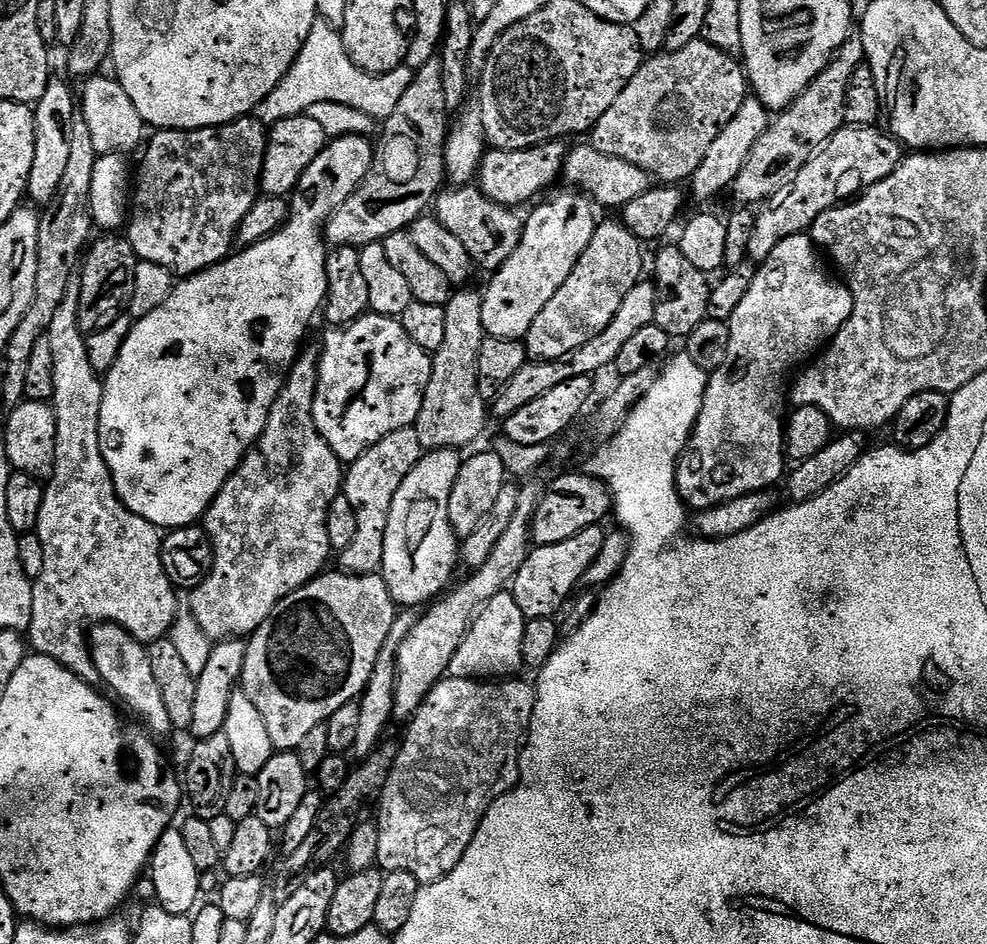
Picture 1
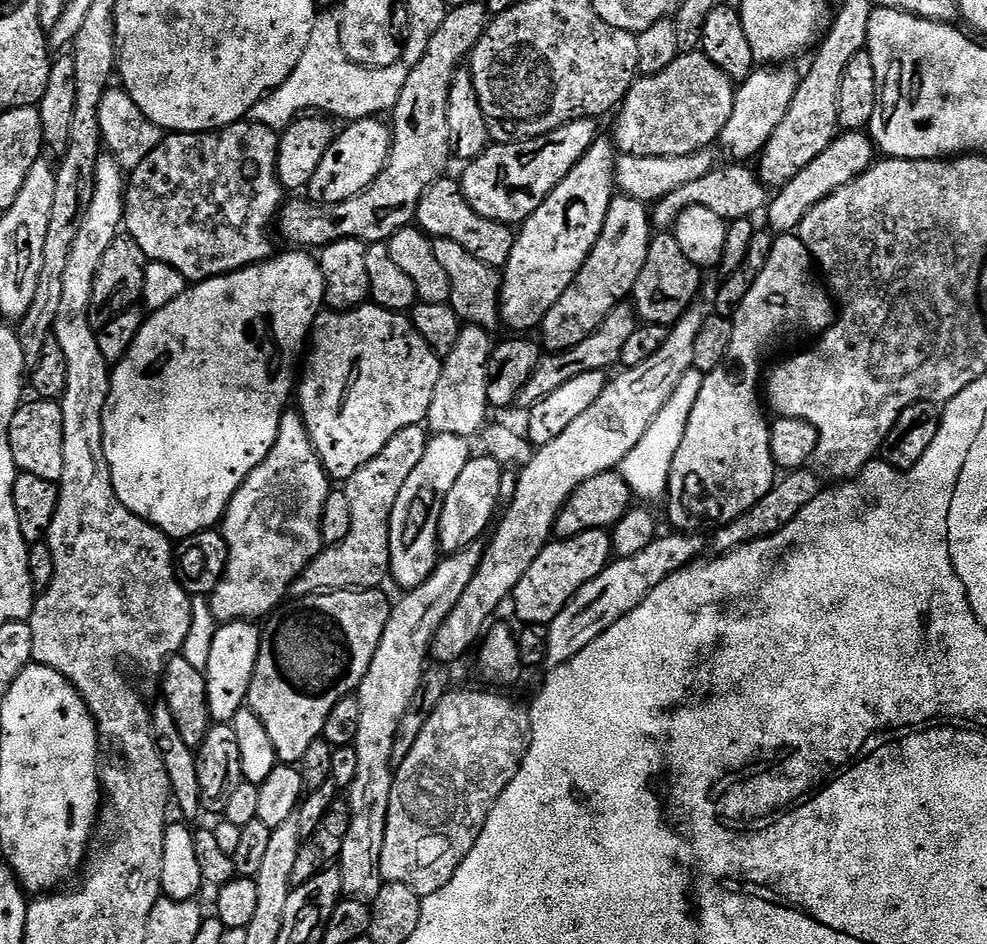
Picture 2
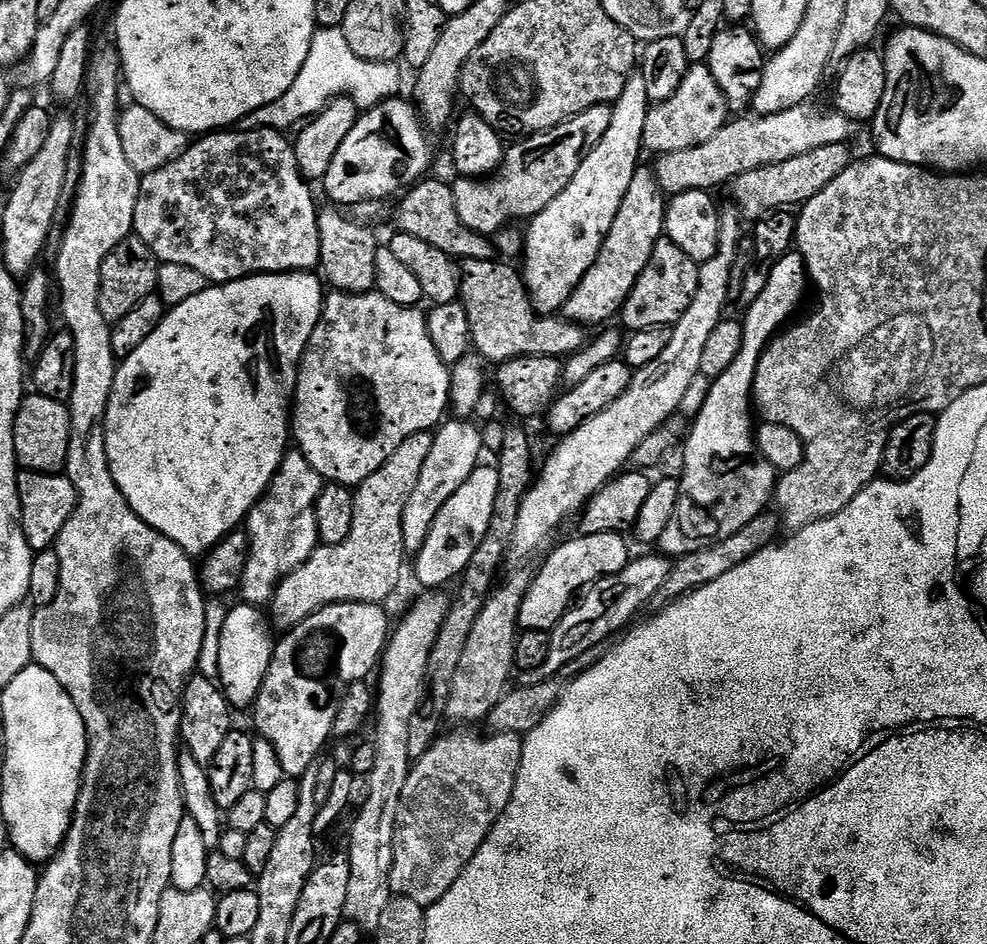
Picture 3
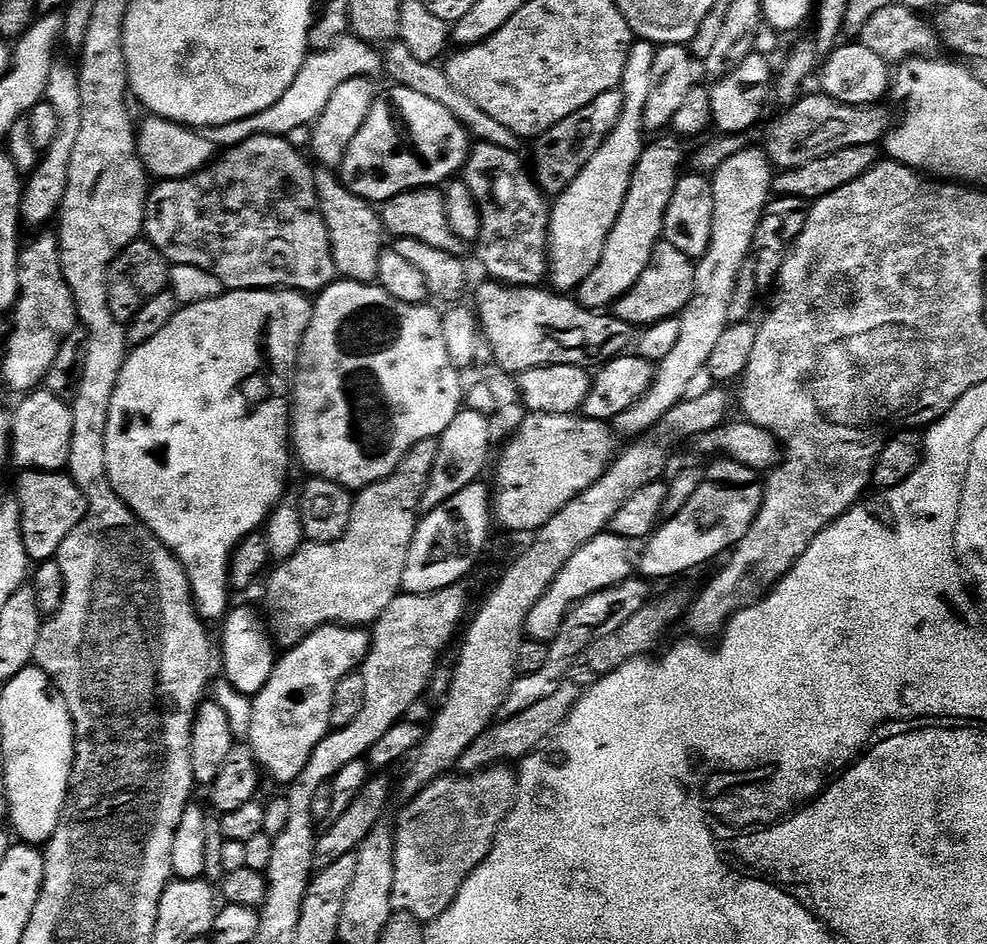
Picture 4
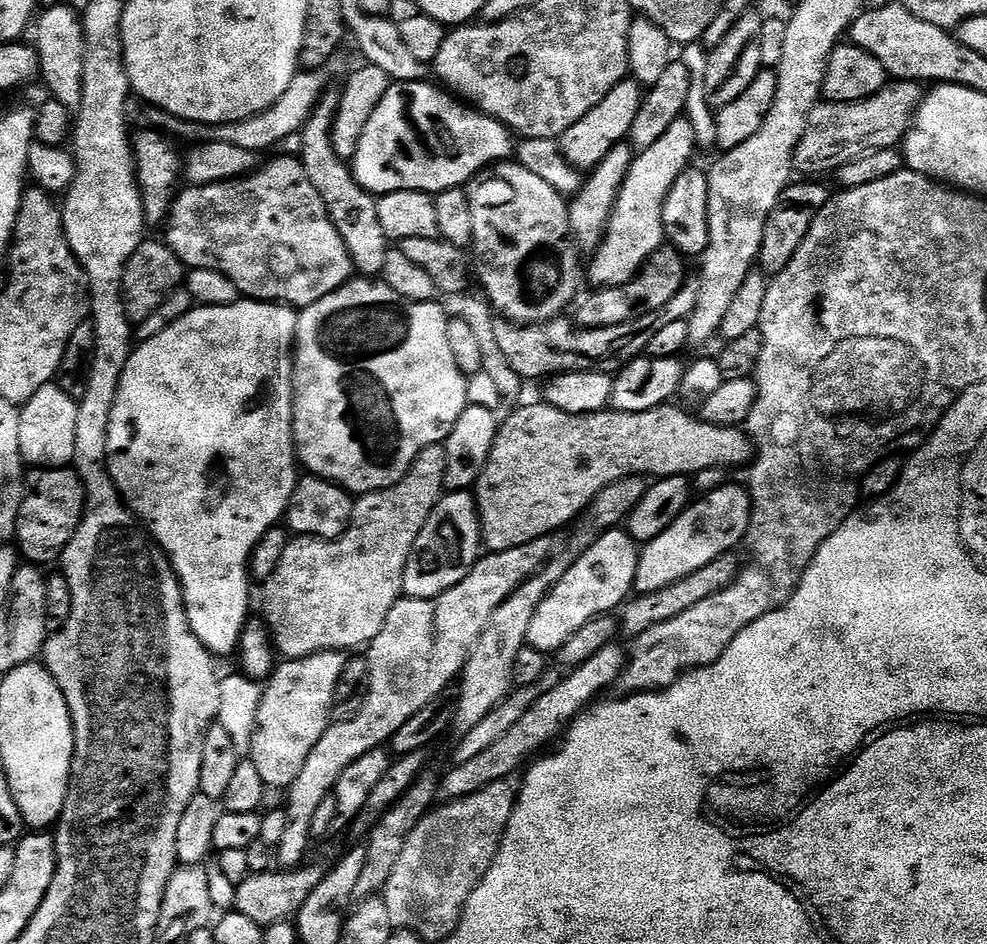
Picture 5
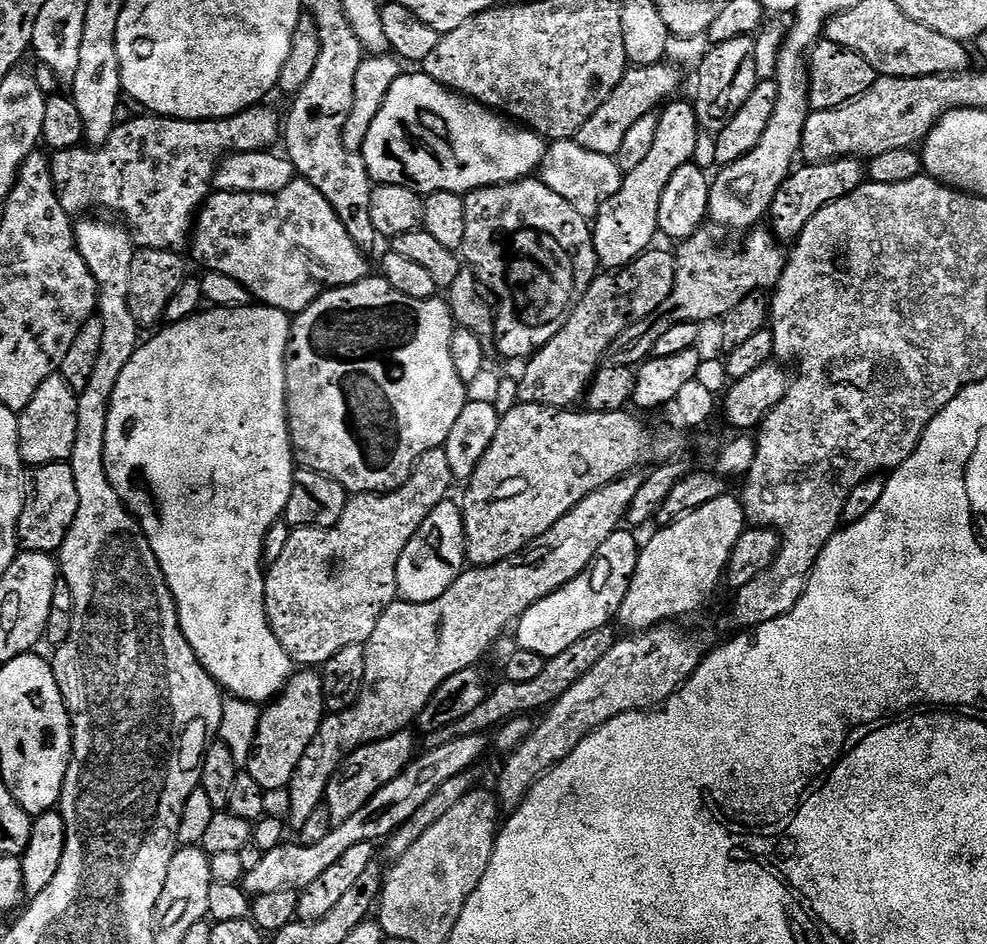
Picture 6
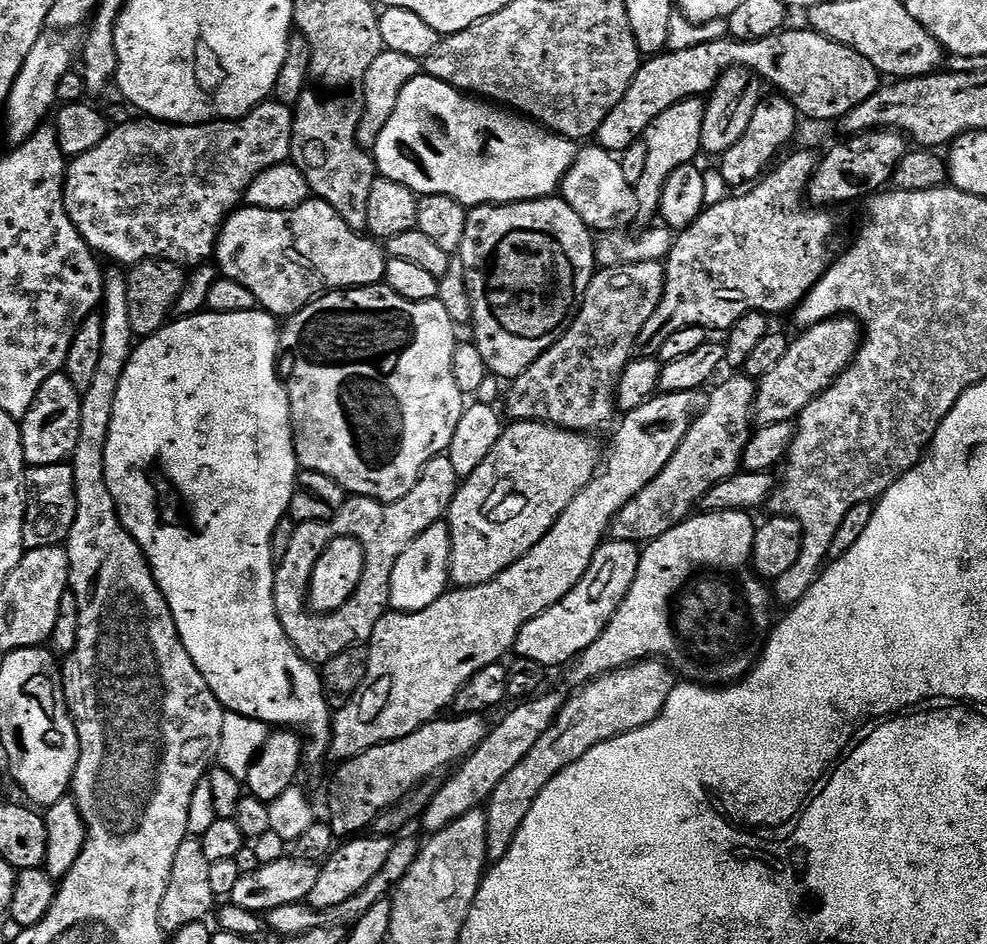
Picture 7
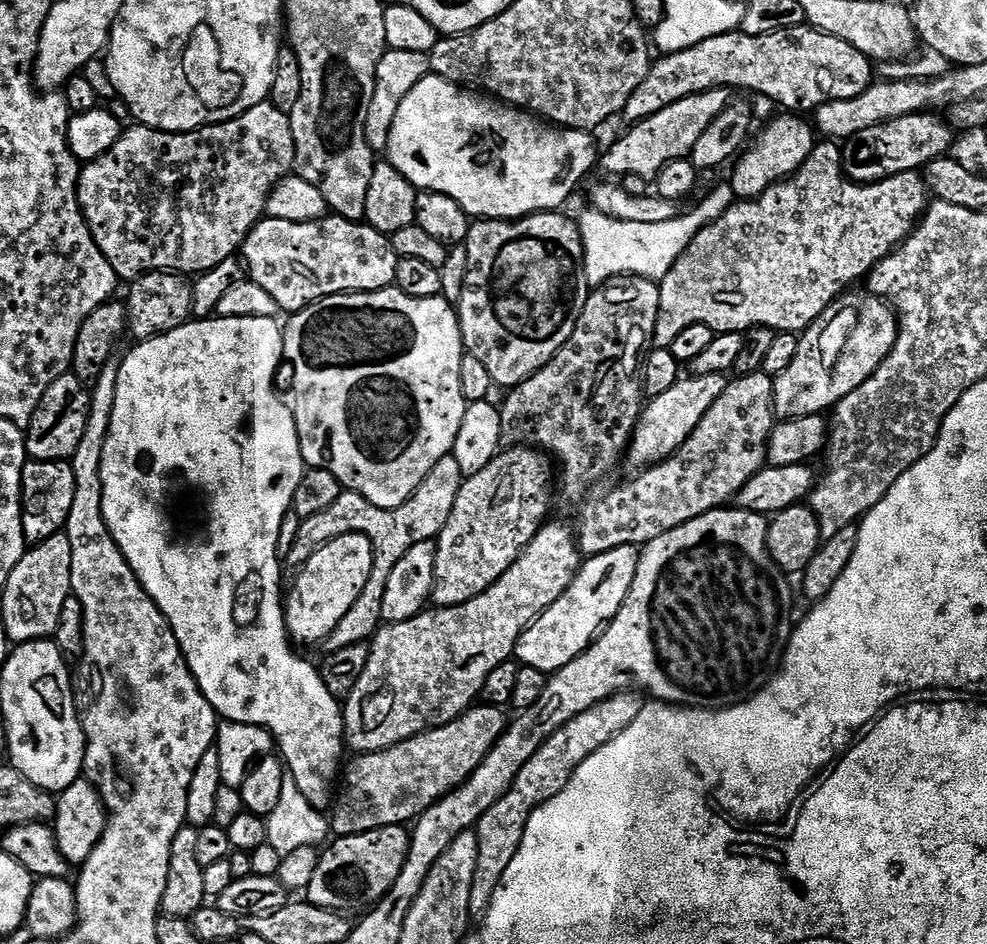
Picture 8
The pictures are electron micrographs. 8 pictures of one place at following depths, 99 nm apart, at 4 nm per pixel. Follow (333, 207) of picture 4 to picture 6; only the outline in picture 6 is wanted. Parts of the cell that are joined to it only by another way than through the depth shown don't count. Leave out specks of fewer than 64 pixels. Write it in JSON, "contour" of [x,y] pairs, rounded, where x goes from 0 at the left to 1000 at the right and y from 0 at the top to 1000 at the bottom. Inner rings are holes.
{"contour":[[[342,6],[320,8],[314,14],[324,41],[322,70],[314,78],[310,91],[295,107],[296,115],[286,131],[286,154],[292,171],[300,178],[303,190],[314,193],[351,239],[351,248],[359,252],[366,265],[374,265],[383,257],[379,237],[375,235],[375,210],[379,192],[371,180],[368,164],[353,161],[349,154],[349,135],[355,117],[359,117],[359,78],[371,63],[351,15]]]}

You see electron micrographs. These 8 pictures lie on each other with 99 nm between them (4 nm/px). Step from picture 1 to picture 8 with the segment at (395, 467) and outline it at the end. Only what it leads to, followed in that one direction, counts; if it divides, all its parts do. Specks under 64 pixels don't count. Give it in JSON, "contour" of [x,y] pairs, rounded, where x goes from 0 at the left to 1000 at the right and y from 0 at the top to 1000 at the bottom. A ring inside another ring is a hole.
{"contour":[[[456,482],[443,489],[440,498],[436,498],[436,502],[428,511],[428,515],[424,515],[421,522],[407,536],[384,538],[371,528],[367,528],[367,523],[349,519],[345,520],[342,532],[330,536],[330,540],[326,540],[314,549],[305,551],[302,570],[298,570],[298,578],[290,591],[291,601],[293,597],[296,604],[303,604],[312,594],[314,587],[321,585],[329,574],[343,568],[350,568],[352,564],[365,564],[369,568],[373,568],[377,575],[377,585],[381,588],[379,600],[375,604],[375,617],[371,617],[371,625],[367,625],[367,629],[363,629],[363,638],[359,638],[359,642],[355,642],[355,646],[351,646],[351,655],[347,655],[347,659],[342,659],[342,663],[338,663],[336,671],[326,679],[326,686],[328,686],[329,692],[347,689],[347,684],[357,684],[376,679],[377,675],[381,673],[382,665],[386,664],[387,661],[387,629],[391,629],[391,617],[395,612],[395,604],[399,604],[399,600],[403,600],[403,595],[409,590],[411,583],[415,583],[424,574],[441,573],[446,563],[452,557],[452,549],[456,549],[456,540],[460,540],[464,519],[470,514],[471,507],[472,505],[468,502],[468,494],[464,494],[464,489]]]}

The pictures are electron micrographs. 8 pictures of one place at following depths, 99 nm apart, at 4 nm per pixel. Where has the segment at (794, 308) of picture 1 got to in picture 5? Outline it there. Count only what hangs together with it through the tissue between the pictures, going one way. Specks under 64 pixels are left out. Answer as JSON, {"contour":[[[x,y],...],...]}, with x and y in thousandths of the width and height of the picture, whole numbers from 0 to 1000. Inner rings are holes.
{"contour":[[[736,511],[730,517],[714,521],[708,528],[710,530],[702,529],[693,543],[674,564],[667,566],[667,570],[651,577],[644,605],[645,628],[666,627],[679,621],[679,617],[695,612],[695,608],[703,608],[707,600],[723,595],[727,587],[743,584],[746,575],[755,571],[762,543],[762,528],[757,516],[750,514],[749,517]]]}

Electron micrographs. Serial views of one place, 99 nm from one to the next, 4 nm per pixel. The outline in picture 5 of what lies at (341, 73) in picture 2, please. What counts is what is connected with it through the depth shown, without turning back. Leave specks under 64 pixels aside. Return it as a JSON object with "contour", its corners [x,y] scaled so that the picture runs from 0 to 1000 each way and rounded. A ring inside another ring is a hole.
{"contour":[[[324,74],[301,75],[298,87],[294,87],[290,100],[286,100],[286,104],[282,104],[282,108],[278,108],[278,112],[274,112],[268,119],[263,119],[260,123],[254,123],[236,131],[198,131],[196,127],[185,127],[164,118],[162,114],[157,114],[154,110],[144,109],[142,136],[152,140],[165,140],[167,144],[178,150],[191,148],[189,151],[195,155],[202,151],[229,150],[233,155],[245,155],[245,159],[266,163],[271,157],[276,157],[279,153],[294,147],[296,143],[297,147],[307,137],[308,128],[312,126],[326,94],[329,92],[329,90],[327,91],[328,78]]]}

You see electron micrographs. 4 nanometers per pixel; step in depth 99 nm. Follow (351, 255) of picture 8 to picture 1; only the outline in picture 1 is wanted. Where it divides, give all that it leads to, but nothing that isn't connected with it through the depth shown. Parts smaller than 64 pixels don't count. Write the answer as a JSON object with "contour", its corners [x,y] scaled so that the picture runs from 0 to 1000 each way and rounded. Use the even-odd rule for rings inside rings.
{"contour":[[[258,122],[244,123],[241,127],[235,127],[232,131],[222,131],[216,136],[194,136],[190,140],[179,140],[177,138],[162,138],[158,144],[149,149],[145,158],[146,166],[142,169],[142,179],[136,182],[136,198],[132,203],[132,228],[128,234],[128,249],[138,266],[139,276],[147,275],[156,278],[168,286],[172,286],[175,293],[189,294],[209,286],[213,282],[223,280],[236,270],[239,258],[239,245],[243,243],[245,231],[253,225],[253,218],[264,207],[263,185],[265,184],[265,172],[270,167],[270,155],[272,154],[273,137],[265,128],[259,126]]]}

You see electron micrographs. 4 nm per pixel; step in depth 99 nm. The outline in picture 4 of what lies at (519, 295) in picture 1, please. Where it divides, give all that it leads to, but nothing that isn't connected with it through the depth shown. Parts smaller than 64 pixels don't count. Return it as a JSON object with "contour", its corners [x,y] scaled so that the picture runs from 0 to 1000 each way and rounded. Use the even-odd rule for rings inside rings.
{"contour":[[[645,41],[640,50],[636,52],[636,65],[634,74],[628,84],[628,93],[632,100],[630,108],[630,121],[622,133],[622,138],[614,146],[614,150],[594,172],[594,176],[582,189],[582,193],[576,195],[570,203],[562,209],[557,220],[555,230],[555,292],[558,304],[567,311],[580,311],[588,304],[588,300],[606,282],[610,273],[610,265],[614,261],[614,252],[630,222],[630,214],[634,214],[634,206],[638,201],[638,193],[642,180],[646,176],[646,167],[652,162],[655,156],[655,137],[651,129],[651,117],[655,111],[655,104],[658,103],[659,74],[663,67],[666,48],[658,47],[656,42]]]}

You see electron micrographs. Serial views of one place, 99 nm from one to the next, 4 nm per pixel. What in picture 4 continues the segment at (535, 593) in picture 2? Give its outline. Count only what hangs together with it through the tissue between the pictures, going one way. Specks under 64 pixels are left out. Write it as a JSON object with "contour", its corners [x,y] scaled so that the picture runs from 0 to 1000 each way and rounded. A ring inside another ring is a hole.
{"contour":[[[609,566],[594,574],[594,578],[590,578],[580,588],[553,627],[540,641],[531,659],[532,671],[538,677],[557,680],[581,642],[598,629],[609,627],[637,613],[642,606],[642,593],[641,590],[640,593],[636,590],[636,581],[637,573],[619,566]]]}

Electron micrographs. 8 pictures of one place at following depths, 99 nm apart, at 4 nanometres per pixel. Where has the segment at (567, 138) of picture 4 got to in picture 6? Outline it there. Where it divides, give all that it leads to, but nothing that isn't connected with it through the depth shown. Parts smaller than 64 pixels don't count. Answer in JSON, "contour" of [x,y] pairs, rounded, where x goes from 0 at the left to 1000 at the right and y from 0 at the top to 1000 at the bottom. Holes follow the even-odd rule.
{"contour":[[[677,66],[637,71],[630,87],[622,91],[622,100],[618,100],[618,104],[614,104],[614,108],[610,108],[610,112],[606,112],[602,121],[598,121],[594,133],[586,138],[586,142],[582,145],[584,151],[589,153],[594,159],[600,159],[602,163],[623,166],[638,133],[648,125],[664,120],[670,111],[684,103],[681,101],[689,93],[689,81],[690,73]]]}

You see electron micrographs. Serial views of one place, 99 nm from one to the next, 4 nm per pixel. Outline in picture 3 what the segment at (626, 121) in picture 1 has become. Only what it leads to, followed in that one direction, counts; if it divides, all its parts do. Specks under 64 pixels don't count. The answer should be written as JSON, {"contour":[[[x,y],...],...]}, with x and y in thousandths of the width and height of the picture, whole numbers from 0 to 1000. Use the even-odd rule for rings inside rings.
{"contour":[[[716,67],[703,68],[679,104],[658,113],[652,155],[658,162],[661,160],[664,163],[699,159],[703,155],[711,155],[711,150],[719,150],[719,146],[723,146],[723,142],[727,142],[727,138],[732,138],[739,127],[740,115],[727,87],[723,87],[723,78]]]}

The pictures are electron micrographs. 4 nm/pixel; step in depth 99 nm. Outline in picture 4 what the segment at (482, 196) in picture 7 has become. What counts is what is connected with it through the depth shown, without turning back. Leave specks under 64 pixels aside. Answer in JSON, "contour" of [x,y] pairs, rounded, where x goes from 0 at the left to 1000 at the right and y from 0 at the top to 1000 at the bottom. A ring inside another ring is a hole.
{"contour":[[[397,91],[394,94],[390,102],[389,99],[382,101],[367,138],[363,138],[355,150],[353,162],[342,179],[350,198],[374,214],[388,214],[408,203],[416,203],[418,199],[437,199],[457,192],[469,179],[476,160],[474,139],[456,117],[452,117],[452,112],[444,112],[444,108],[414,93]]]}

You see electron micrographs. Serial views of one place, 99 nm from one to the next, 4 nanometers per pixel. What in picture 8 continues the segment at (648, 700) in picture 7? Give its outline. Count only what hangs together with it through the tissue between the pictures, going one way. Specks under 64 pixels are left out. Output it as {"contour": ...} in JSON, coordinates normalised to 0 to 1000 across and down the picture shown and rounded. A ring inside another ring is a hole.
{"contour":[[[641,732],[627,733],[624,737],[598,748],[598,752],[578,761],[578,765],[564,773],[543,796],[541,803],[537,803],[537,807],[533,807],[533,811],[525,816],[525,824],[521,824],[517,837],[513,837],[513,841],[509,841],[509,845],[505,845],[505,850],[501,850],[501,854],[496,854],[492,862],[488,862],[481,875],[484,918],[480,922],[480,939],[476,943],[475,967],[488,968],[494,962],[505,934],[509,934],[509,926],[513,926],[513,917],[517,917],[517,913],[521,913],[521,905],[525,905],[531,873],[539,859],[565,842],[578,828],[584,813],[598,803],[600,797],[606,796],[614,790],[614,786],[630,778],[630,773],[634,773],[634,769],[638,769],[638,765],[646,761],[652,748],[653,743]]]}

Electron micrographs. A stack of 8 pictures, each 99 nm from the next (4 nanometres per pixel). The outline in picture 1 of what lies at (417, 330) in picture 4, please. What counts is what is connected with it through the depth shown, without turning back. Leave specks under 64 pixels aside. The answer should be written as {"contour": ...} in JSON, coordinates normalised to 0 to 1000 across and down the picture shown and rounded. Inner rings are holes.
{"contour":[[[374,333],[351,347],[331,349],[328,370],[323,370],[324,395],[322,413],[318,417],[318,451],[330,464],[334,477],[350,493],[358,492],[375,472],[387,468],[391,460],[420,450],[428,434],[428,422],[438,395],[438,377],[405,344],[404,338]]]}

